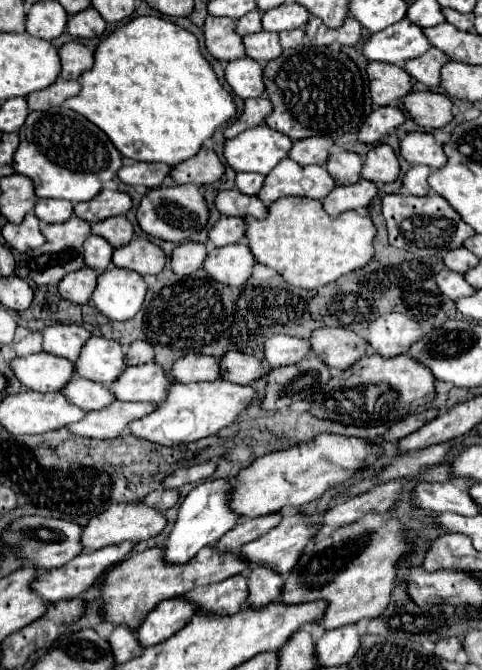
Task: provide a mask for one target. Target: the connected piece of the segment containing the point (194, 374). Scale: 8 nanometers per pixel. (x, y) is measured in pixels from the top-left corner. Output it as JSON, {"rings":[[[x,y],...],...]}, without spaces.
{"rings":[[[185,355],[171,365],[171,377],[179,383],[191,381],[213,381],[221,375],[215,357],[199,357],[199,355]]]}

